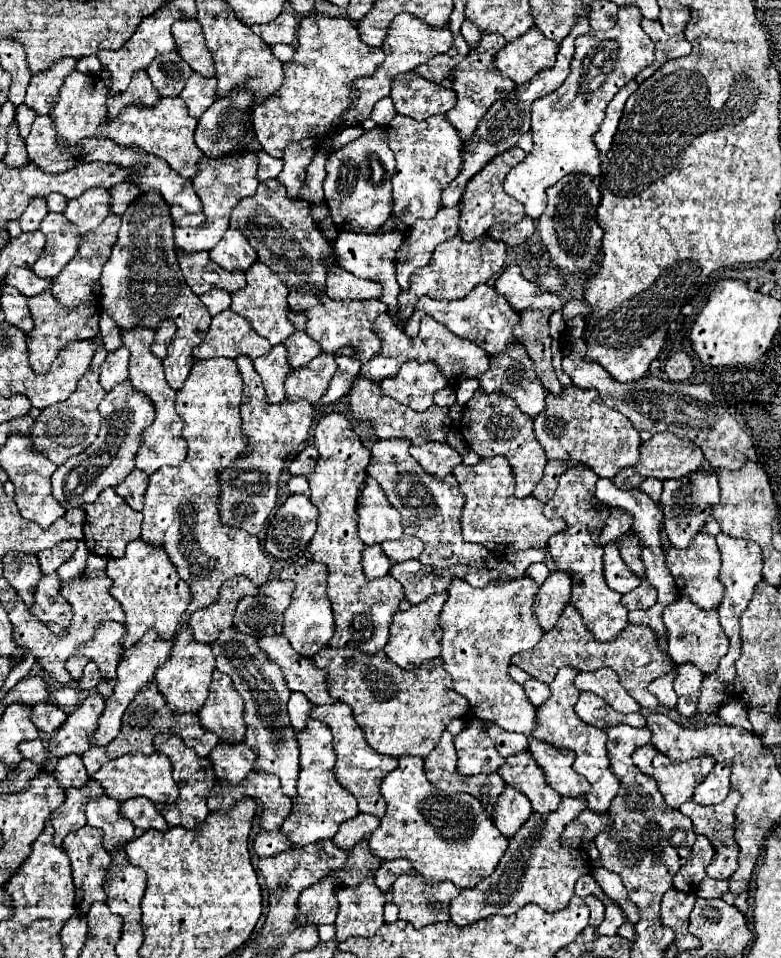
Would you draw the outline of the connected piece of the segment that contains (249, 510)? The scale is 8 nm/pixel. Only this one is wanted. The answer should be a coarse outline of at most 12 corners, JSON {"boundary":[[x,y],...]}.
{"boundary":[[250,358],[250,438],[220,476],[222,522],[258,534],[314,420],[308,400],[266,402]]}

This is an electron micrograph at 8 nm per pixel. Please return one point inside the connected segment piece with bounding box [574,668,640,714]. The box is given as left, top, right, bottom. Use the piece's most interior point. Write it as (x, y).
(604, 683)

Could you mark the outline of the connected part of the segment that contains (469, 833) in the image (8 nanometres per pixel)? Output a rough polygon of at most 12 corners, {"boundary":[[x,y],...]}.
{"boundary":[[420,756],[382,780],[370,836],[426,884],[474,886],[508,838],[482,802],[432,786]]}

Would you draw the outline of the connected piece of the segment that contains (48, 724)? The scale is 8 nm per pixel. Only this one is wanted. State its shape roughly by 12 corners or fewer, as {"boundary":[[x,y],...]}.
{"boundary":[[56,704],[32,706],[32,722],[42,732],[58,730],[66,712]]}

